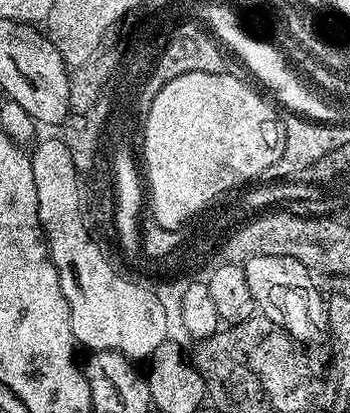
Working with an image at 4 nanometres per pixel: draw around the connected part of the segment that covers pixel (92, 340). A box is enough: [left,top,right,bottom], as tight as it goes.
[30,138,169,360]

